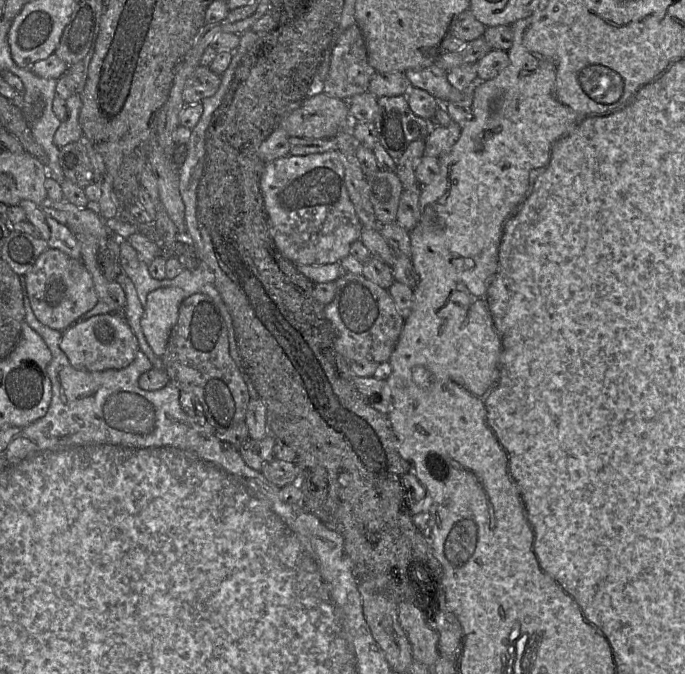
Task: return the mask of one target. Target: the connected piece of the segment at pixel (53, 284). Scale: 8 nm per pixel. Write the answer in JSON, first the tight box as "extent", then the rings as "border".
{"extent":[24,248,99,331],"border":[[[47,248],[38,257],[24,280],[36,318],[45,326],[58,331],[65,331],[77,324],[76,321],[99,302],[92,277],[83,262],[55,248]]]}

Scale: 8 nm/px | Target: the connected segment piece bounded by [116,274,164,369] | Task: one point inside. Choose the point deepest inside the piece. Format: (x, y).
(134, 310)

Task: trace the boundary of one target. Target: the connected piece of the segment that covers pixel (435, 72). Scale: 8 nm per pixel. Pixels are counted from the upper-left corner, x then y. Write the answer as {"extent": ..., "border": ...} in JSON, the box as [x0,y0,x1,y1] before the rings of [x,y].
{"extent":[404,65,482,107],"border":[[[431,65],[423,69],[409,69],[406,70],[404,73],[407,79],[411,82],[411,84],[414,87],[425,90],[426,92],[434,96],[438,101],[442,103],[451,102],[468,107],[470,107],[472,104],[473,89],[476,83],[482,81],[482,80],[475,80],[465,90],[458,90],[449,83],[447,79],[447,72],[435,65]]]}

